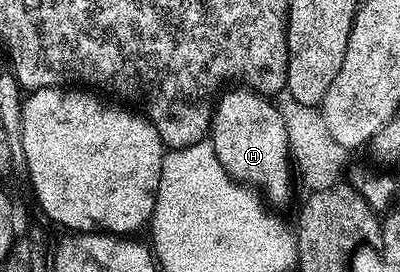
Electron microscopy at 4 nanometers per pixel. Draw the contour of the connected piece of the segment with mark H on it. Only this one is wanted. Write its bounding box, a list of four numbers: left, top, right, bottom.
[209,89,293,204]

